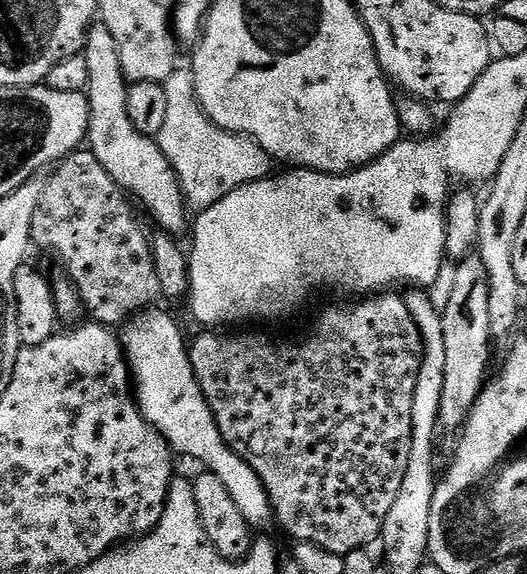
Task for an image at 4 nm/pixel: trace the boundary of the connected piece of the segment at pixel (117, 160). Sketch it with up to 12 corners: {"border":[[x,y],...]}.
{"border":[[87,32],[90,153],[162,232],[187,200],[156,138],[129,119],[117,39]]}

